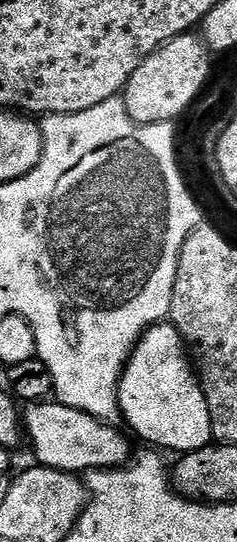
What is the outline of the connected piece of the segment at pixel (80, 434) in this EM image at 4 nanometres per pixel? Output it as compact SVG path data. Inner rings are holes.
M57 401L31 402L24 411L24 435L28 443L30 439L30 447L34 450L35 457L38 458L35 460L41 466L51 467L57 471L89 473L104 471L112 467L127 466L131 462L132 451L130 455L130 441L126 437L127 432L122 431L117 431L114 425L109 422L92 417L80 409L72 409L68 405Z

